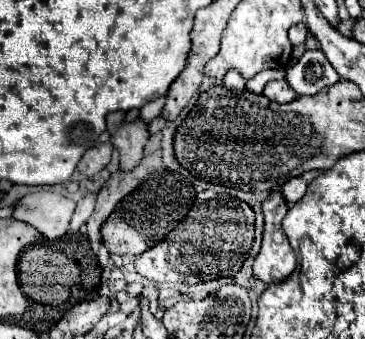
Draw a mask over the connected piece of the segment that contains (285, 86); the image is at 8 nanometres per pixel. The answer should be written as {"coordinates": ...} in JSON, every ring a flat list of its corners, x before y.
{"coordinates":[[285,79,271,81,269,85,265,85,263,95,273,103,289,103,289,101,293,101,297,97,297,93,293,93,293,89,289,87,289,83]]}

